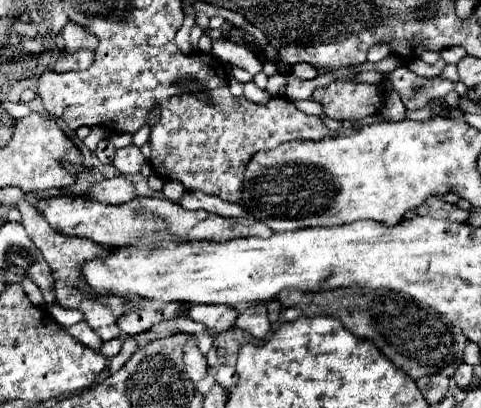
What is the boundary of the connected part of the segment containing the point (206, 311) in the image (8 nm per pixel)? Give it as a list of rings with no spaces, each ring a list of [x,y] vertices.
[[[192,304],[189,308],[189,317],[207,325],[209,329],[221,333],[221,331],[227,331],[231,325],[235,325],[237,313],[235,313],[235,309],[231,309],[227,305],[207,307],[207,305]]]

